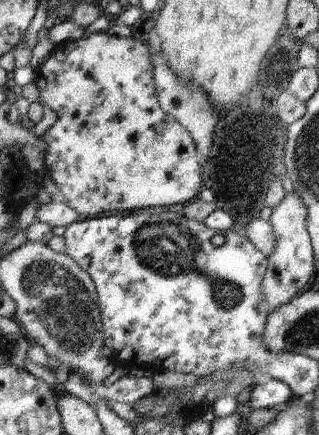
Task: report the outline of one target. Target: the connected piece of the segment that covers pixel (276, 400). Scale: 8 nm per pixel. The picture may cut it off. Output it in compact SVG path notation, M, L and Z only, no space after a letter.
M271 377L268 383L255 385L249 401L252 409L263 410L282 407L290 399L294 399L291 387L282 380Z

